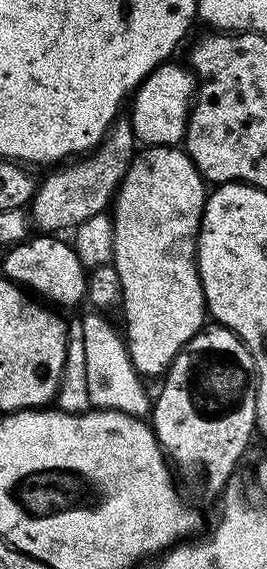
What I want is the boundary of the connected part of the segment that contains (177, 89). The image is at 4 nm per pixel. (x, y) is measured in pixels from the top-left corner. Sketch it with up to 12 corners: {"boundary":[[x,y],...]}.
{"boundary":[[165,62],[140,83],[130,119],[144,146],[181,143],[198,81]]}

